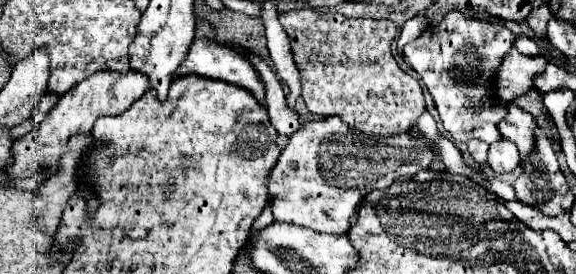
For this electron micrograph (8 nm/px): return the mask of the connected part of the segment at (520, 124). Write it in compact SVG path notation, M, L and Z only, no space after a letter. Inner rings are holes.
M508 103L508 117L500 121L498 129L504 139L516 143L522 163L532 157L532 151L536 147L536 135L534 135L536 121L530 113L526 113L514 103Z

